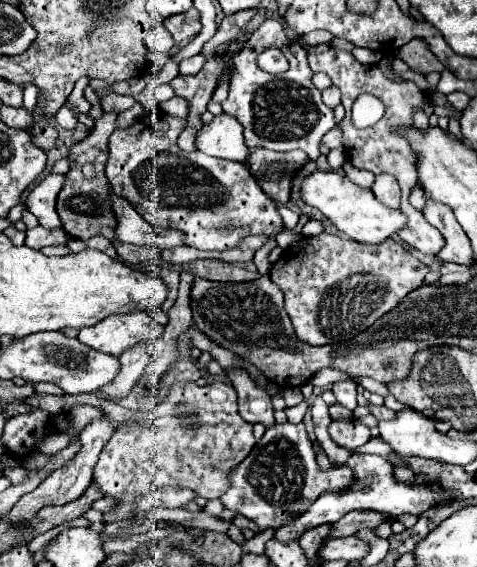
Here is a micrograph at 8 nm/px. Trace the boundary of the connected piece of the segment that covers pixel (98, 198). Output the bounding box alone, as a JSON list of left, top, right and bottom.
[57,114,161,264]

